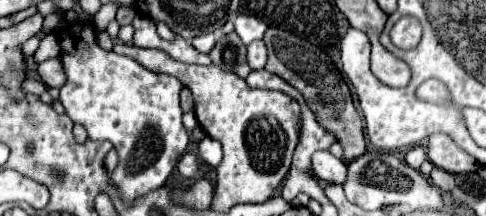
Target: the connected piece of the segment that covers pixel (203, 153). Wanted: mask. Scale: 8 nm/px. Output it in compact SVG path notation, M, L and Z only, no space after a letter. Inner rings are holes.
M205 135L197 145L197 155L207 161L211 167L217 167L221 163L221 143Z

